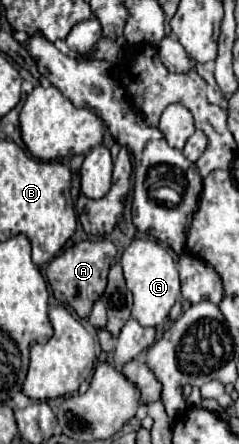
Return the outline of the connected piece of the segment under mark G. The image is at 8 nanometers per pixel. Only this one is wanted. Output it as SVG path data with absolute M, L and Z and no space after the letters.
M135 238L121 256L127 288L133 294L131 316L141 326L159 326L167 320L171 306L181 298L179 272L171 254L154 238Z

